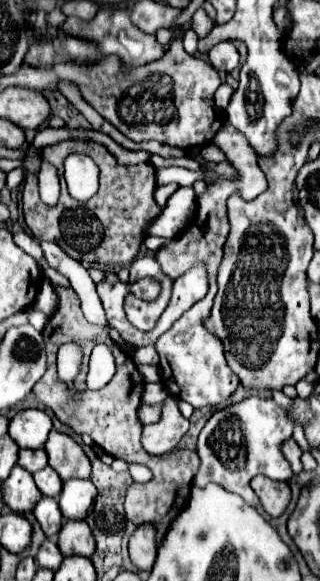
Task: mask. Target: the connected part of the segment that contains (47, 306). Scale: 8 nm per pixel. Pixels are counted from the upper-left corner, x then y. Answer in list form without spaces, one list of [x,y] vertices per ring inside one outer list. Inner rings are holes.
[[[44,279],[38,295],[36,295],[36,301],[34,301],[34,309],[46,313],[48,317],[52,313],[56,313],[56,307],[58,307],[58,295],[56,295],[56,289],[52,287],[50,279]]]

